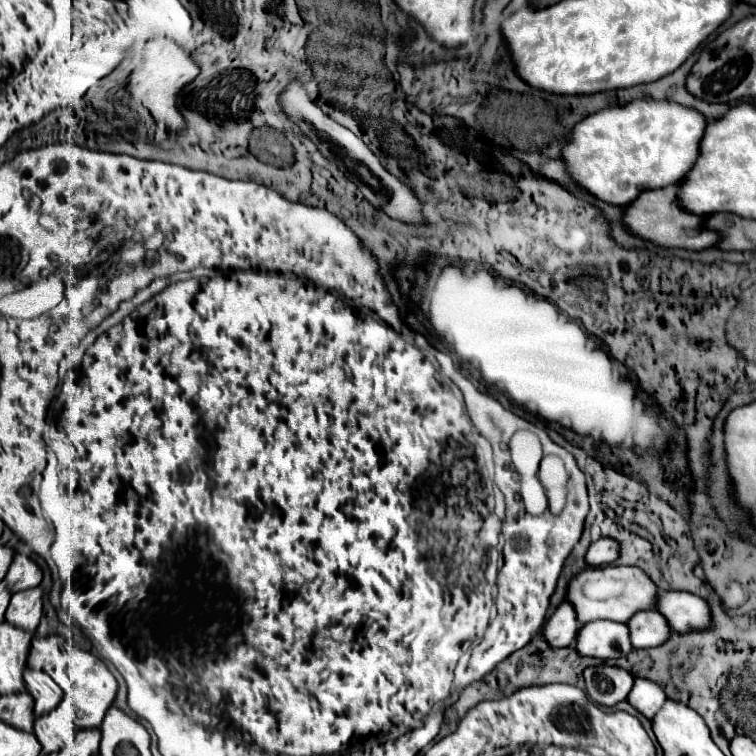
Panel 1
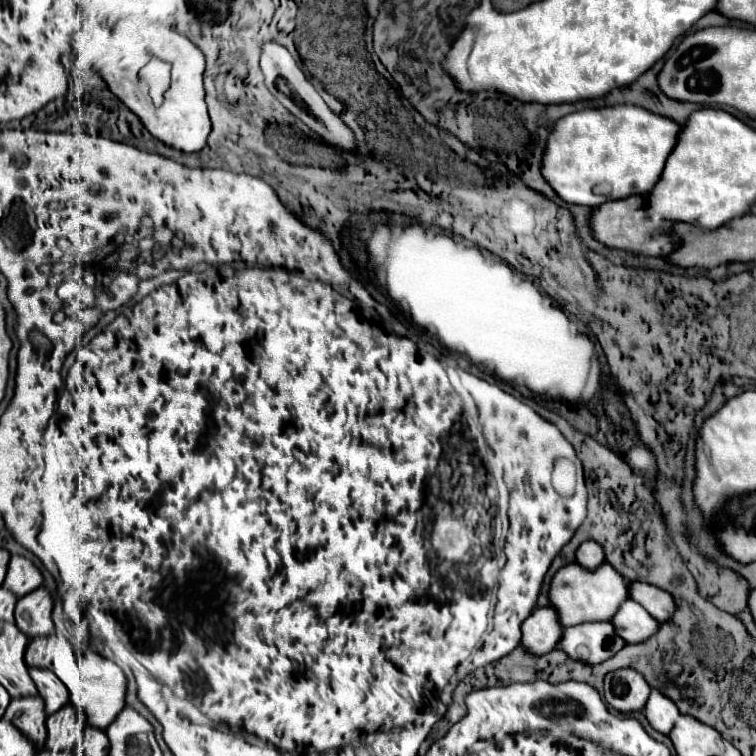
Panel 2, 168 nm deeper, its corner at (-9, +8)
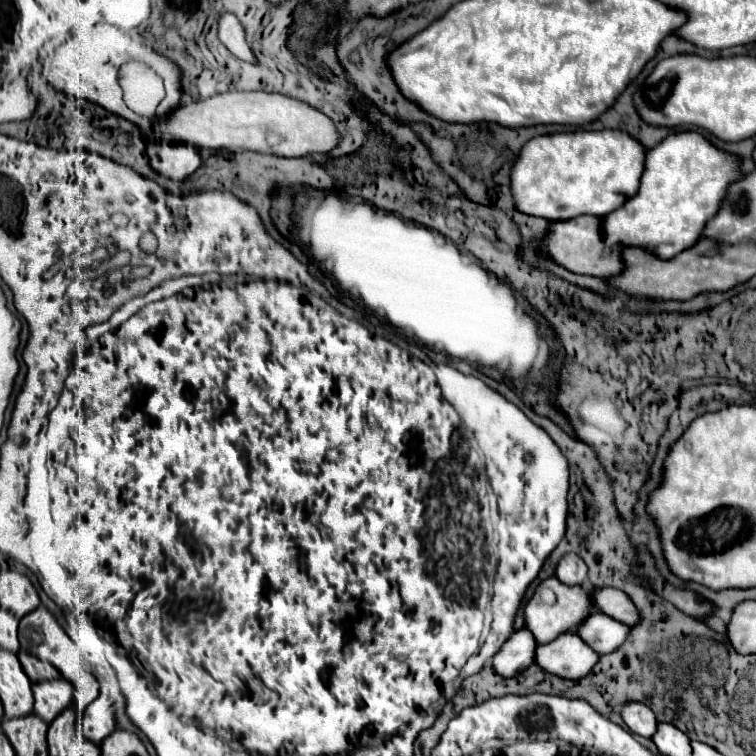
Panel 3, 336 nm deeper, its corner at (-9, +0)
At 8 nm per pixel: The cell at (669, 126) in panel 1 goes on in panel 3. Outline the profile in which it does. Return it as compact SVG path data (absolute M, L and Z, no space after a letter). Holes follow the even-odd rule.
M614 129L534 137L520 149L510 169L514 209L548 221L580 215L604 217L638 193L644 153L646 149L636 139Z

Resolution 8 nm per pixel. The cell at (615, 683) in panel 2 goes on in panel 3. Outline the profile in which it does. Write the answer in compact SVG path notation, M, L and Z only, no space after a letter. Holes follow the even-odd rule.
M628 703L622 709L622 719L626 721L626 725L630 727L630 731L634 731L640 737L650 739L656 733L656 717L650 709L646 709L646 705L642 703Z

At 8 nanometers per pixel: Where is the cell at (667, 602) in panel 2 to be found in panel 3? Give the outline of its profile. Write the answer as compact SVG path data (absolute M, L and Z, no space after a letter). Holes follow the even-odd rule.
M594 587L592 593L590 593L590 601L592 601L592 607L624 625L634 625L638 623L638 613L634 611L634 605L630 599L626 599L626 595L618 589L610 589L610 587L604 587L604 589L598 589Z

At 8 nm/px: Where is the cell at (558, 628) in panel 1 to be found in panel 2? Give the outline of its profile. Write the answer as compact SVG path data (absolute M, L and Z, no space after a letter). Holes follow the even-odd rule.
M540 607L522 623L522 645L530 653L548 653L562 639L560 615L554 607Z

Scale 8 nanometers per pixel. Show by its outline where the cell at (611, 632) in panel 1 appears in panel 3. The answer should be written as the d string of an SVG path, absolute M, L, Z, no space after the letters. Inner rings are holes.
M562 633L554 641L536 647L534 663L562 679L582 679L596 665L598 657L576 633Z

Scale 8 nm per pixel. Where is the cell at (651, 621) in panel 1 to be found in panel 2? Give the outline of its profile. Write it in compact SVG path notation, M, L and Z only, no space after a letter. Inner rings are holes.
M626 601L626 605L622 605L622 609L614 615L612 623L614 629L618 629L618 635L628 643L642 643L660 627L660 623L636 601Z

